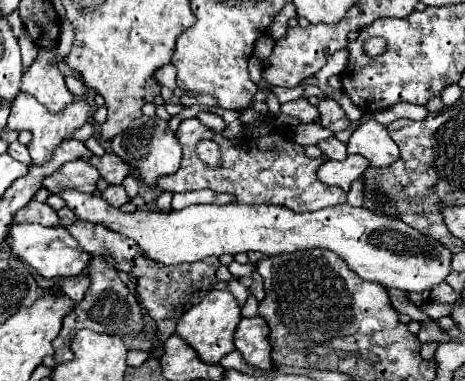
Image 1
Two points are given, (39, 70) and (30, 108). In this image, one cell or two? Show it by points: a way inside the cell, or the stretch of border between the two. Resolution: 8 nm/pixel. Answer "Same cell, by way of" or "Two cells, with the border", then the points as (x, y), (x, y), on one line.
Two cells, with the border (21, 92), (34, 96), (42, 105), (45, 105), (54, 113), (62, 111), (75, 98)

